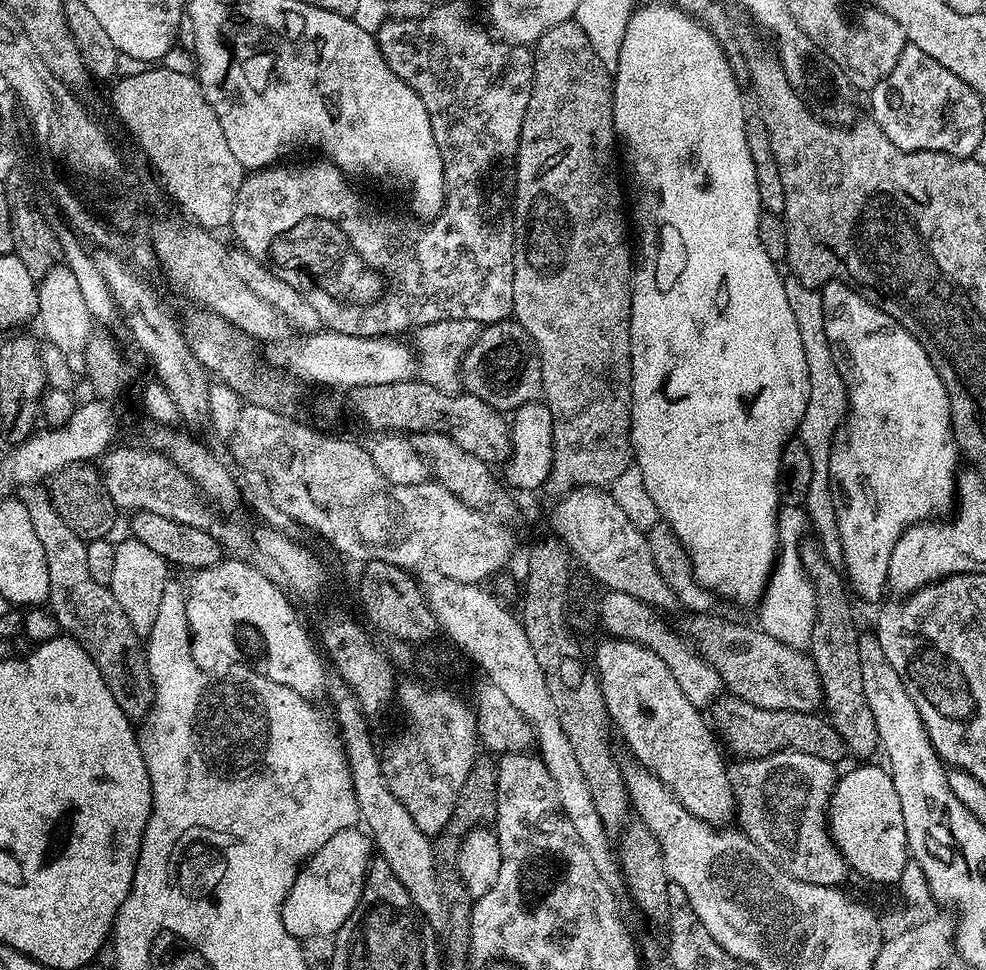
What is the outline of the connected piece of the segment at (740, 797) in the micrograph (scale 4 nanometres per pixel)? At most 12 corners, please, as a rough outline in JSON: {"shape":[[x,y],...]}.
{"shape":[[775,752],[729,767],[739,831],[786,874],[843,885],[837,765]]}

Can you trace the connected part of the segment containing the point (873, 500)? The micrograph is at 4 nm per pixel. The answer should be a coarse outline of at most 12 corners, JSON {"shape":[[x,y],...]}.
{"shape":[[820,297],[848,412],[828,485],[842,572],[883,601],[894,542],[958,499],[950,402],[910,330]]}

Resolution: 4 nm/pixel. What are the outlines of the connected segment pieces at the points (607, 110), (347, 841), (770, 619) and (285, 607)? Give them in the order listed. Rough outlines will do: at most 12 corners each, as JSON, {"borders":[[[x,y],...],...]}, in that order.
{"borders":[[[536,41],[512,316],[554,418],[547,491],[633,467],[613,73]],[[367,831],[335,835],[280,913],[297,938],[335,934],[362,898]],[[781,504],[778,555],[760,597],[759,627],[804,650],[816,591],[800,557],[801,506]],[[231,558],[186,596],[260,628],[261,665],[308,701],[330,676],[283,588]]]}

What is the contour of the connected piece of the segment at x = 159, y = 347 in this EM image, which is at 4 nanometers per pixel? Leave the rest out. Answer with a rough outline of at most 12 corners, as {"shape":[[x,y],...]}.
{"shape":[[119,255],[96,258],[181,425],[212,423],[209,373],[179,321]]}

